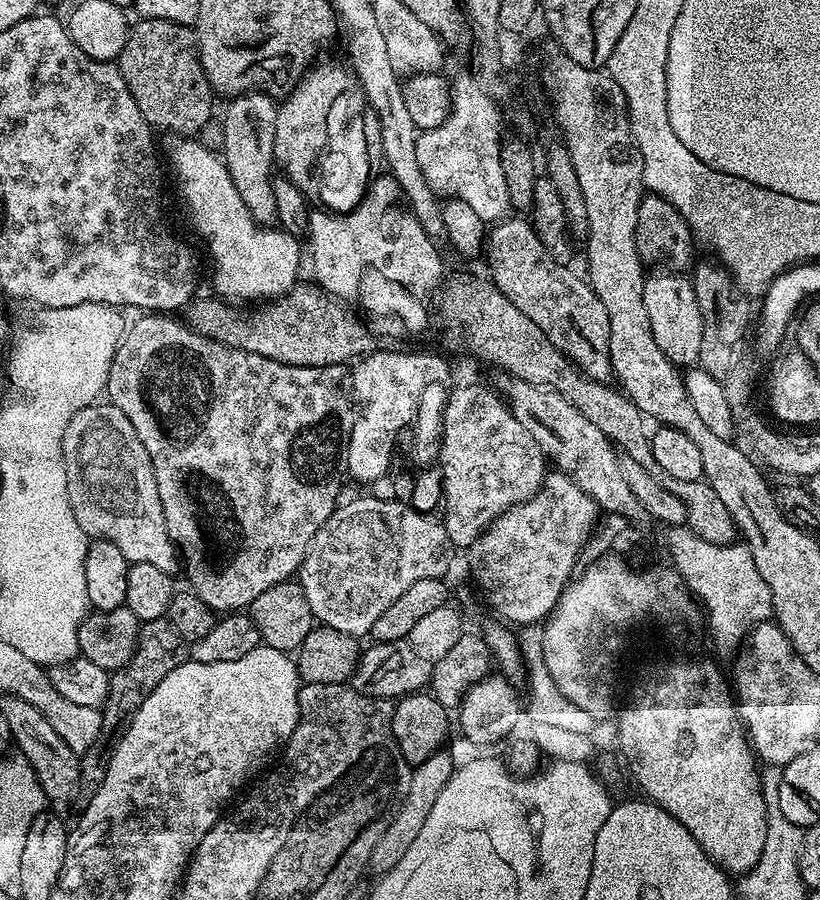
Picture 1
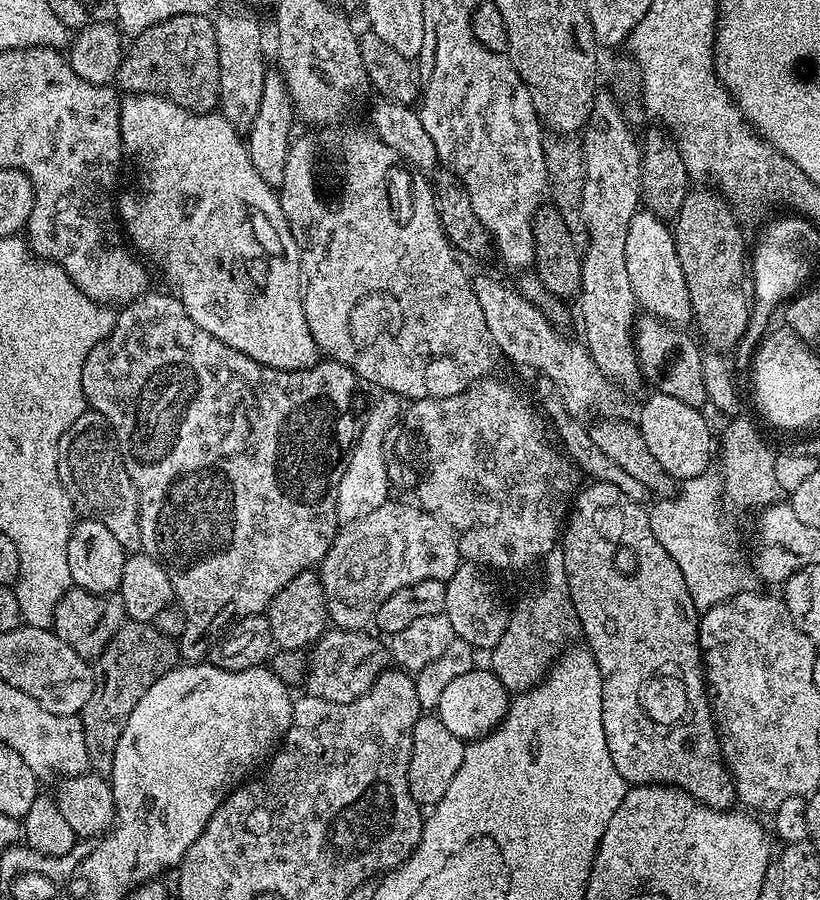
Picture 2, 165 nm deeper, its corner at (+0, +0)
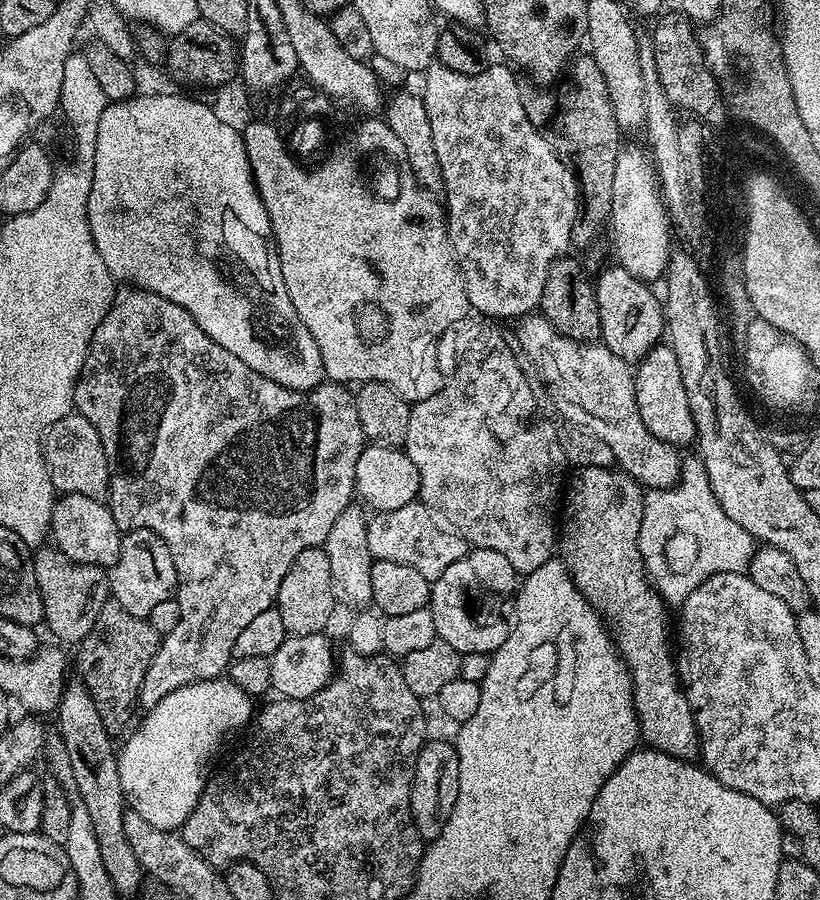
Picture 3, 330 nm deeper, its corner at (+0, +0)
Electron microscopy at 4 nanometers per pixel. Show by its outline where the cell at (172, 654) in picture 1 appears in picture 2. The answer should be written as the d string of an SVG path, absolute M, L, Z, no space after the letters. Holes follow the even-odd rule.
M126 622L110 638L106 650L94 661L96 685L86 698L86 706L78 713L82 722L82 730L86 734L86 754L88 766L93 773L111 777L114 766L114 750L118 750L118 738L122 738L122 730L126 730L126 722L130 722L130 714L134 714L134 706L172 668L177 667L180 660L180 649L177 641L171 636L162 634L155 623L137 624Z

